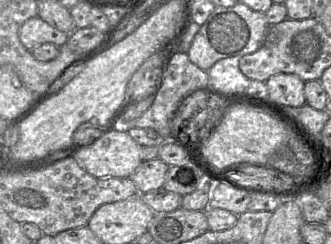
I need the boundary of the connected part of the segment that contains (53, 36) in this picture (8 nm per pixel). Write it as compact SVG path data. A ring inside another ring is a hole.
M39 16L26 20L19 30L20 41L30 51L46 42L60 47L67 43L69 34L53 28Z

